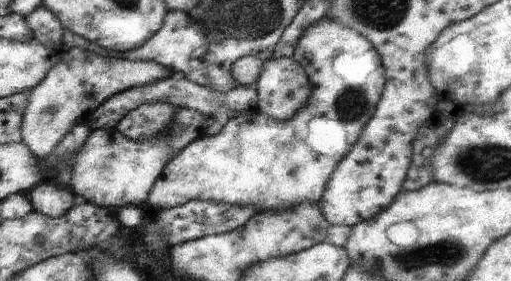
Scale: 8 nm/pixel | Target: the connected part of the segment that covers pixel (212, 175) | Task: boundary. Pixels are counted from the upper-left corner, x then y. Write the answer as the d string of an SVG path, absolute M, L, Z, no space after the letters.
M329 17L320 18L304 30L292 57L310 79L312 94L306 106L284 122L268 118L255 109L233 114L218 134L202 135L190 142L172 157L154 182L145 204L148 212L180 206L190 199L259 205L262 211L282 212L300 202L317 203L322 198L338 162L350 152L376 110L386 84L385 70L380 54L362 34Z

